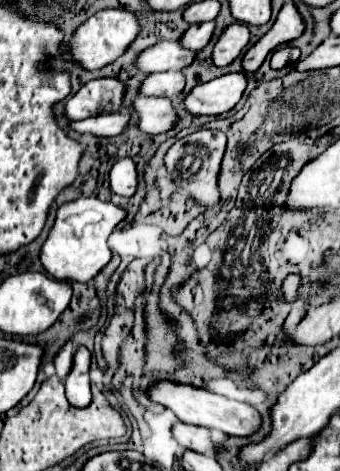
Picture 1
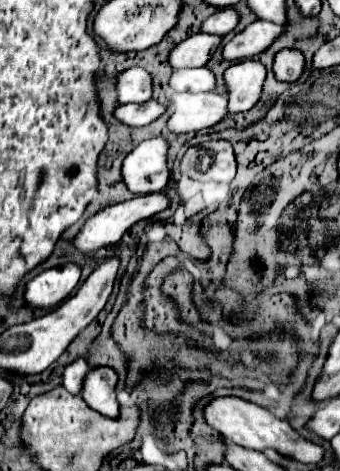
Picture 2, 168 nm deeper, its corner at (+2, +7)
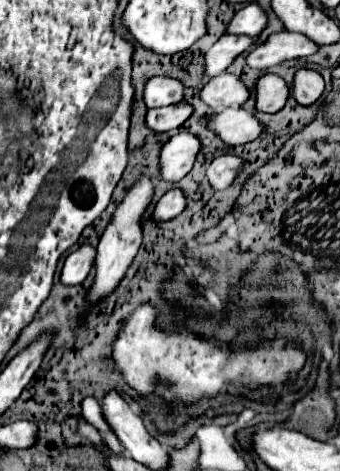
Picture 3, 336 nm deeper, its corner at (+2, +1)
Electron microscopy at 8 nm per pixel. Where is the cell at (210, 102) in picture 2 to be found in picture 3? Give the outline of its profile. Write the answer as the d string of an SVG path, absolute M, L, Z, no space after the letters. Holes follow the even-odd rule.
M226 107L220 113L206 113L202 123L228 145L254 141L262 133L262 125L258 123L256 115L244 111L242 107Z

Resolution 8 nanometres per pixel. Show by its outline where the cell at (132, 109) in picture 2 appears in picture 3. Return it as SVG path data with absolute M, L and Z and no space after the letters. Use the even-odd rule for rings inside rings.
M176 103L168 107L158 107L158 109L148 109L146 113L146 127L152 131L172 131L180 127L192 113L192 107L188 103Z

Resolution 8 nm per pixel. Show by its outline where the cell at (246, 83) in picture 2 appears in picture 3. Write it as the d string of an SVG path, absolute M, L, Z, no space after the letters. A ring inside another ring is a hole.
M264 73L256 79L256 111L276 113L284 107L290 95L290 87L274 73Z

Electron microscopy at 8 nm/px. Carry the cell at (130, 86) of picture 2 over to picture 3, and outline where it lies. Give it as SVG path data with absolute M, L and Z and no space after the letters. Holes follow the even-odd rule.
M152 77L144 85L144 105L164 107L182 101L182 85L174 77Z

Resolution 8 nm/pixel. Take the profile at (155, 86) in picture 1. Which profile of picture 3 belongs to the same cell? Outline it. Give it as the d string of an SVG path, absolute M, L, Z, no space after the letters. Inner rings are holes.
M222 73L218 77L212 77L202 83L200 99L212 109L222 111L224 107L240 107L248 99L250 91L248 87L234 75Z

